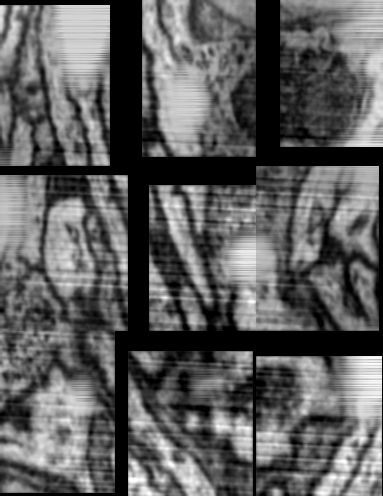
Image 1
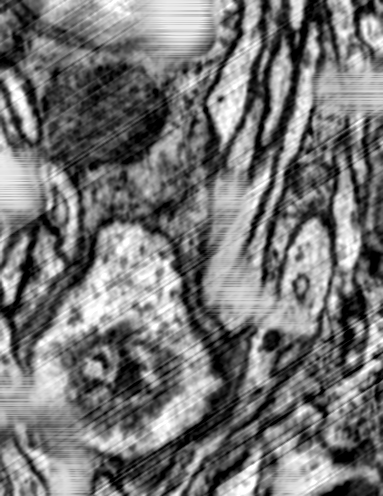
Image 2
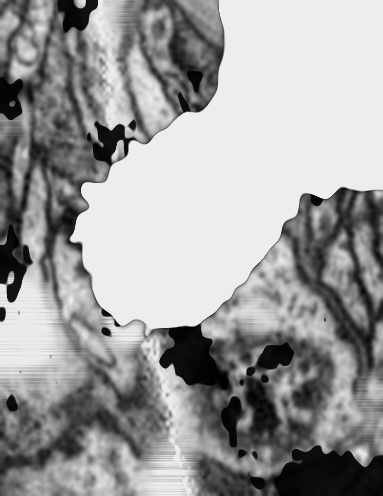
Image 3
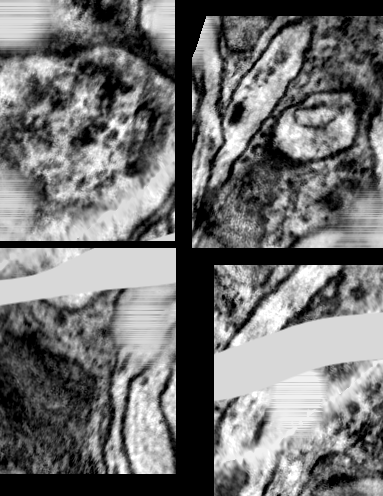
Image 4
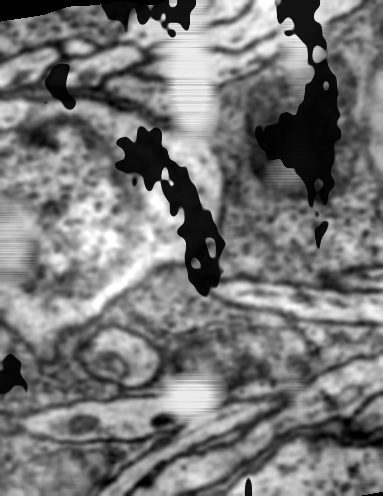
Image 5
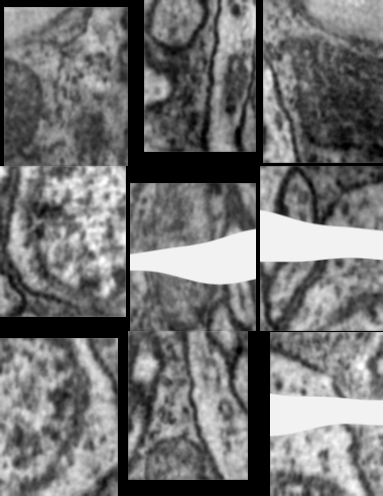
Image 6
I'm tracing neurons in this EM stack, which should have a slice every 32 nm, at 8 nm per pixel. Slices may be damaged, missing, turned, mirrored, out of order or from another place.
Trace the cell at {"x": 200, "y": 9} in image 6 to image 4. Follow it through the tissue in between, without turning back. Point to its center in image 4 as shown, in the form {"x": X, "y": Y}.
{"x": 294, "y": 140}

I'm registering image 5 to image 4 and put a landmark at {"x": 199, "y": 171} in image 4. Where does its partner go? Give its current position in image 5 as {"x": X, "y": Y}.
{"x": 233, "y": 417}

